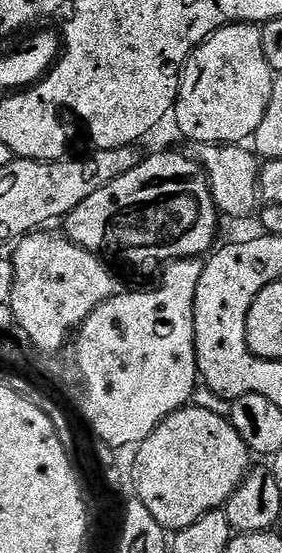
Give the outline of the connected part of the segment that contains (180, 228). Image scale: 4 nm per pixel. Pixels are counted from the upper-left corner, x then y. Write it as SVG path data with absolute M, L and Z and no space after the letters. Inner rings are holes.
M154 154L151 158L150 155L143 157L142 163L136 168L132 168L132 172L124 172L124 176L112 180L112 184L92 192L92 196L88 196L88 200L84 200L84 204L72 208L72 212L66 215L64 219L64 225L66 225L64 233L80 248L92 252L97 258L101 258L103 262L111 267L117 268L119 266L120 269L131 270L134 274L150 274L153 270L159 269L158 271L161 271L163 267L172 262L180 262L185 258L202 258L209 255L219 241L219 239L217 240L218 221L220 221L218 206L215 204L210 191L210 179L207 178L204 167L193 157L185 158L182 154Z

